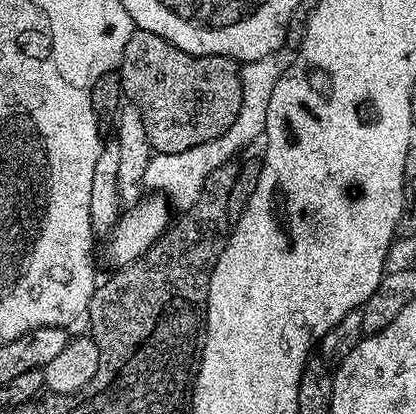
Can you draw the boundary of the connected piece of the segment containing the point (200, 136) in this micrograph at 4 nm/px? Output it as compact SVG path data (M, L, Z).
M134 29L119 67L122 95L143 116L150 151L178 154L222 138L243 104L241 66L234 58L192 54L175 48L155 32Z

